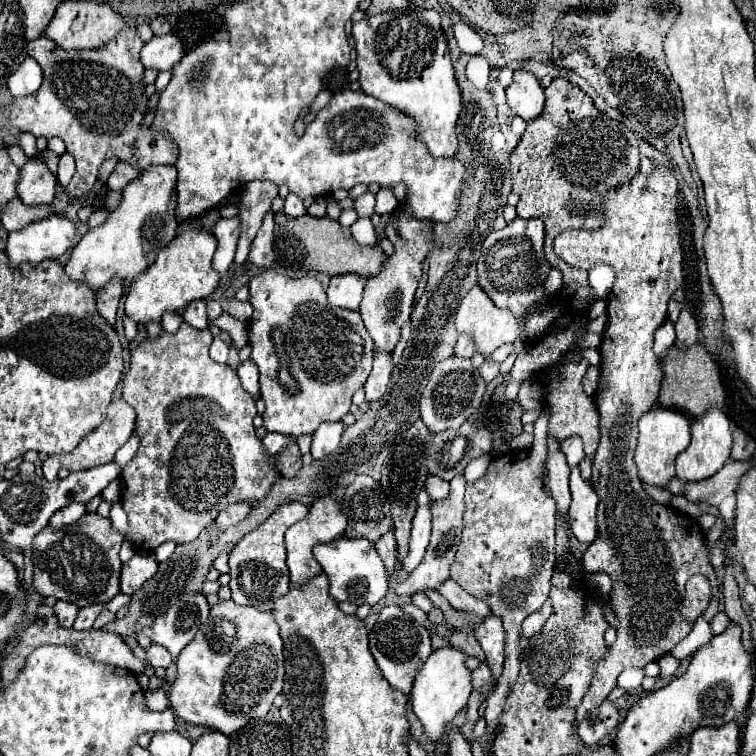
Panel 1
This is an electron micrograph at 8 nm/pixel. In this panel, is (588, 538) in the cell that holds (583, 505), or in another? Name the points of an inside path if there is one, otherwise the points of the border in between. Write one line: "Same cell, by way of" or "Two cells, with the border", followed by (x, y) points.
Same cell, by way of (584, 522)

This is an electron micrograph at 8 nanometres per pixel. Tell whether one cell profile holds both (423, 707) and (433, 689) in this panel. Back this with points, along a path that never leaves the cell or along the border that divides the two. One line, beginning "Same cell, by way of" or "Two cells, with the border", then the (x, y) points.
Same cell, by way of (428, 698)

